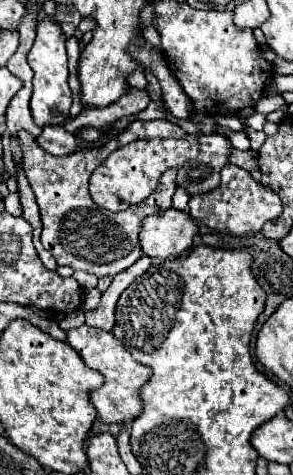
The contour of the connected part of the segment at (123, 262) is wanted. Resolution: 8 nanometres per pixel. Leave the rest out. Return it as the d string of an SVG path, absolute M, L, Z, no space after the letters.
M134 120L132 124L128 124L118 136L110 138L106 144L102 146L94 146L88 150L78 150L72 152L72 156L50 156L46 150L42 150L36 142L34 136L28 132L20 132L18 134L18 142L20 148L24 152L24 170L26 170L26 178L36 194L36 204L40 208L40 216L42 216L42 246L56 258L58 264L62 266L70 266L72 270L84 270L90 274L96 274L98 278L102 276L116 276L118 272L130 268L140 256L142 256L142 248L140 248L140 230L142 230L142 220L146 216L164 212L172 206L172 194L176 190L176 170L168 170L162 174L160 184L156 186L154 194L148 196L144 202L130 206L124 212L110 212L106 208L100 208L98 204L94 204L90 192L88 192L88 180L92 176L92 172L106 160L106 156L110 156L114 150L125 146L128 142L134 142L138 138L184 138L186 132L178 126L172 124L168 120Z

